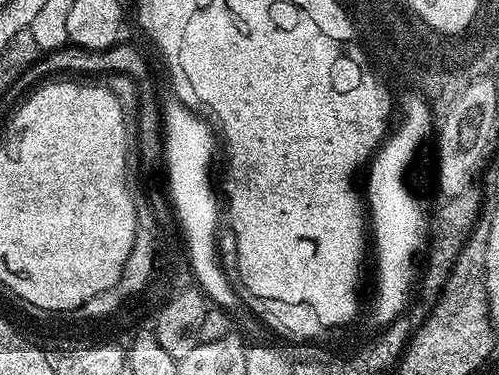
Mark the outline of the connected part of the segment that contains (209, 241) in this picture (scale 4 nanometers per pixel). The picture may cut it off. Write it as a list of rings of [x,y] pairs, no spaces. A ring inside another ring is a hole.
[[[164,103],[162,107],[162,134],[163,134],[163,162],[168,167],[168,191],[172,194],[172,207],[180,218],[180,227],[184,230],[183,246],[187,250],[187,258],[191,263],[191,274],[196,274],[195,282],[201,291],[210,300],[213,295],[214,304],[218,299],[224,303],[232,303],[232,295],[228,295],[228,288],[224,282],[229,280],[226,271],[220,268],[220,259],[216,256],[216,226],[222,223],[222,207],[216,204],[216,195],[212,192],[212,179],[208,174],[212,171],[212,131],[191,111],[180,103]]]

